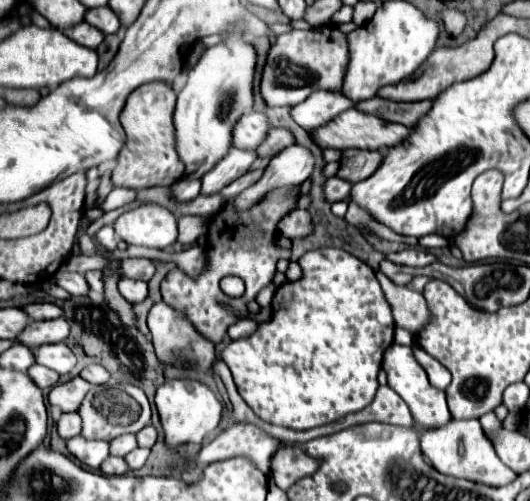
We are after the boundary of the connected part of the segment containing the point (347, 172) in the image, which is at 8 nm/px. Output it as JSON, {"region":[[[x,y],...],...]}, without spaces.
{"region":[[[346,149],[342,157],[342,167],[338,177],[358,183],[372,177],[384,161],[382,151],[362,151],[362,149]]]}

